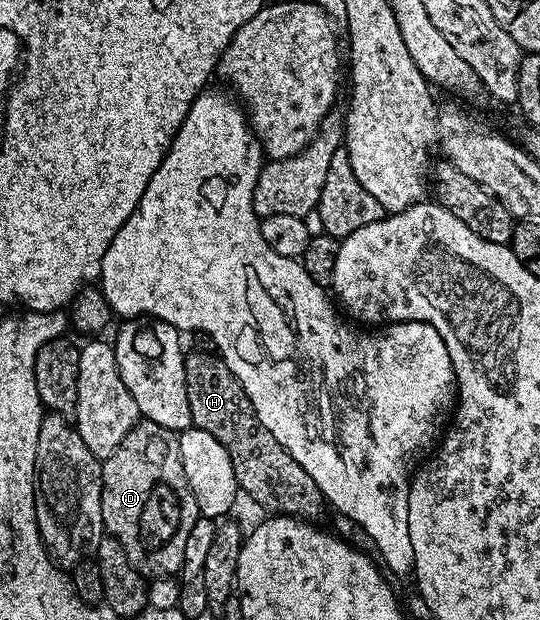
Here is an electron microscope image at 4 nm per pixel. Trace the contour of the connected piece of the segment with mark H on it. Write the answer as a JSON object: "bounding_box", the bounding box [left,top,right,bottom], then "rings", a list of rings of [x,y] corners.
{"bounding_box":[185,350,326,520],"rings":[[[197,350],[186,353],[185,379],[193,426],[203,432],[211,432],[211,436],[223,444],[227,456],[231,456],[240,493],[269,510],[265,512],[302,520],[317,520],[321,506],[326,505],[321,489],[281,447],[279,440],[275,440],[275,436],[271,436],[271,432],[259,424],[251,400],[225,361],[216,353],[204,354]]]}

